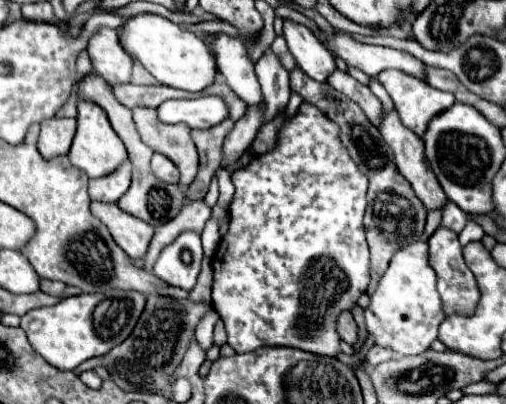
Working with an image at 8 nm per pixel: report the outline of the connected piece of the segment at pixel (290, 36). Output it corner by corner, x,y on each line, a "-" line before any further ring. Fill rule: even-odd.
284,19
284,39
300,69
314,81
326,81
336,63
316,35
306,25

